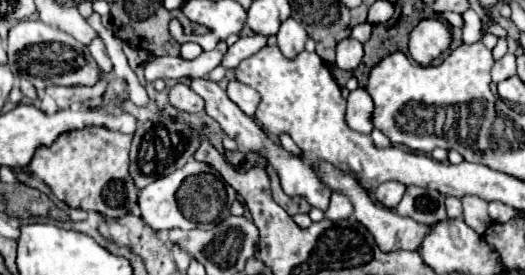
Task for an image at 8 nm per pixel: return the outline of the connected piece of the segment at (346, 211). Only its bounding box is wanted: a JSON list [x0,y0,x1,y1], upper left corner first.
[326,192,352,220]

